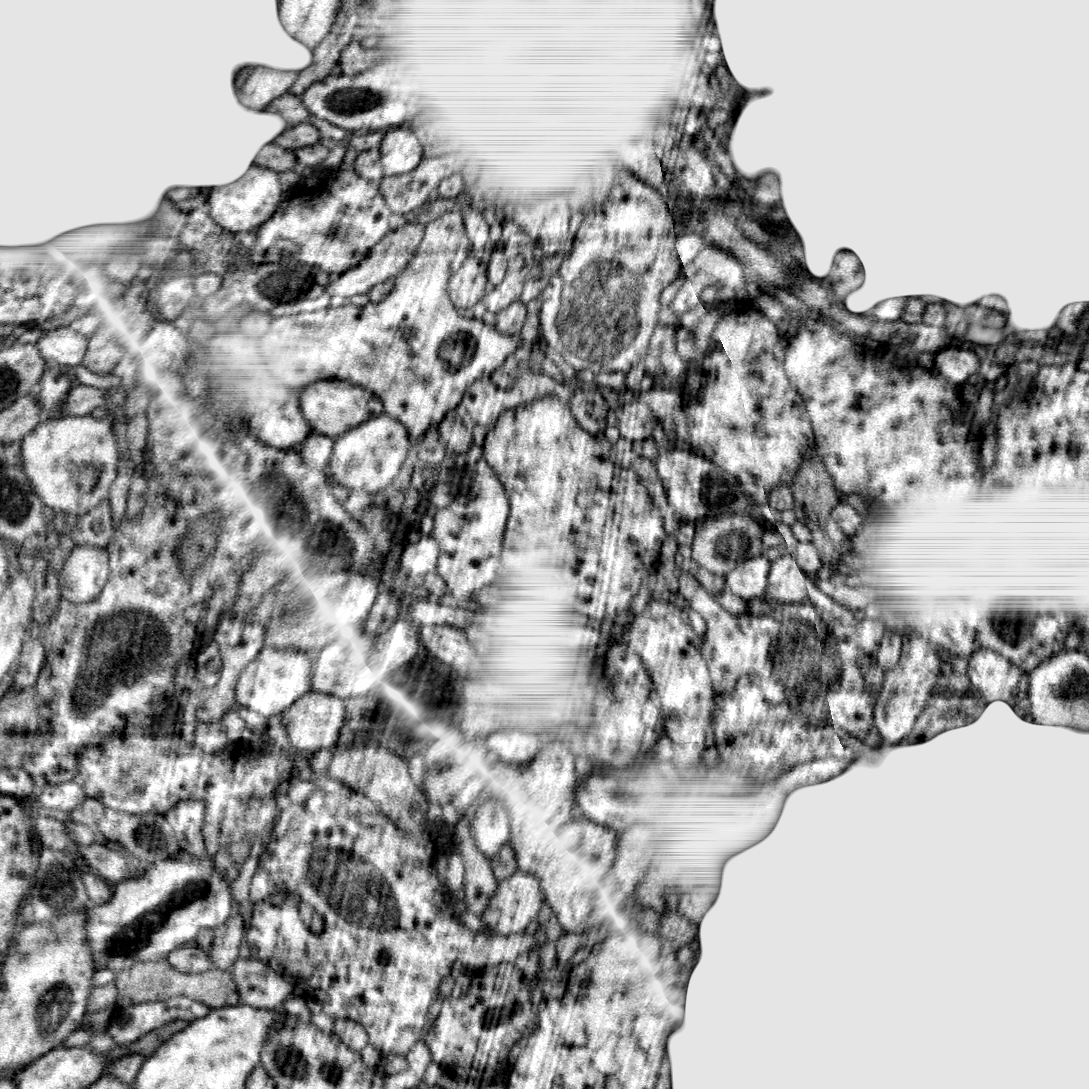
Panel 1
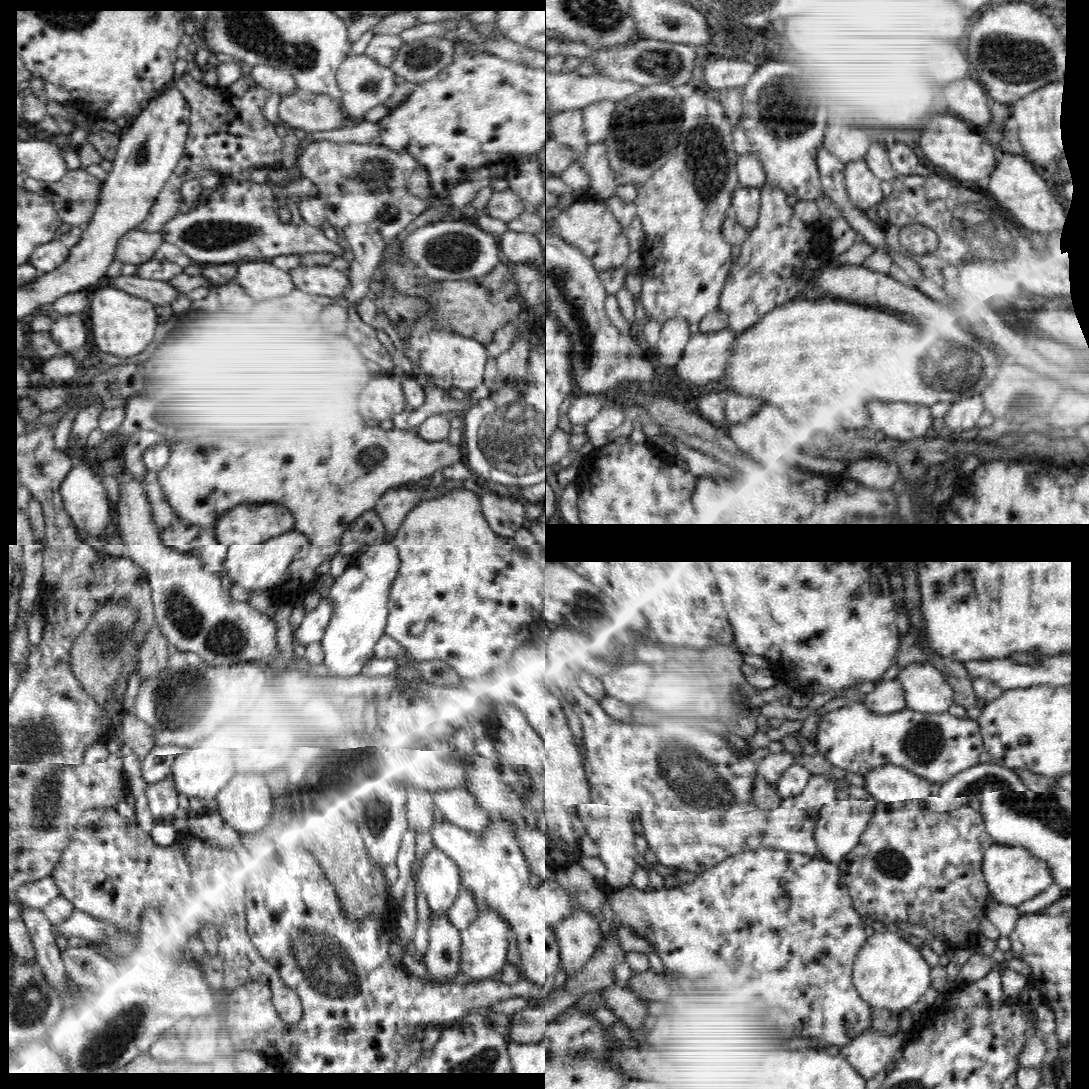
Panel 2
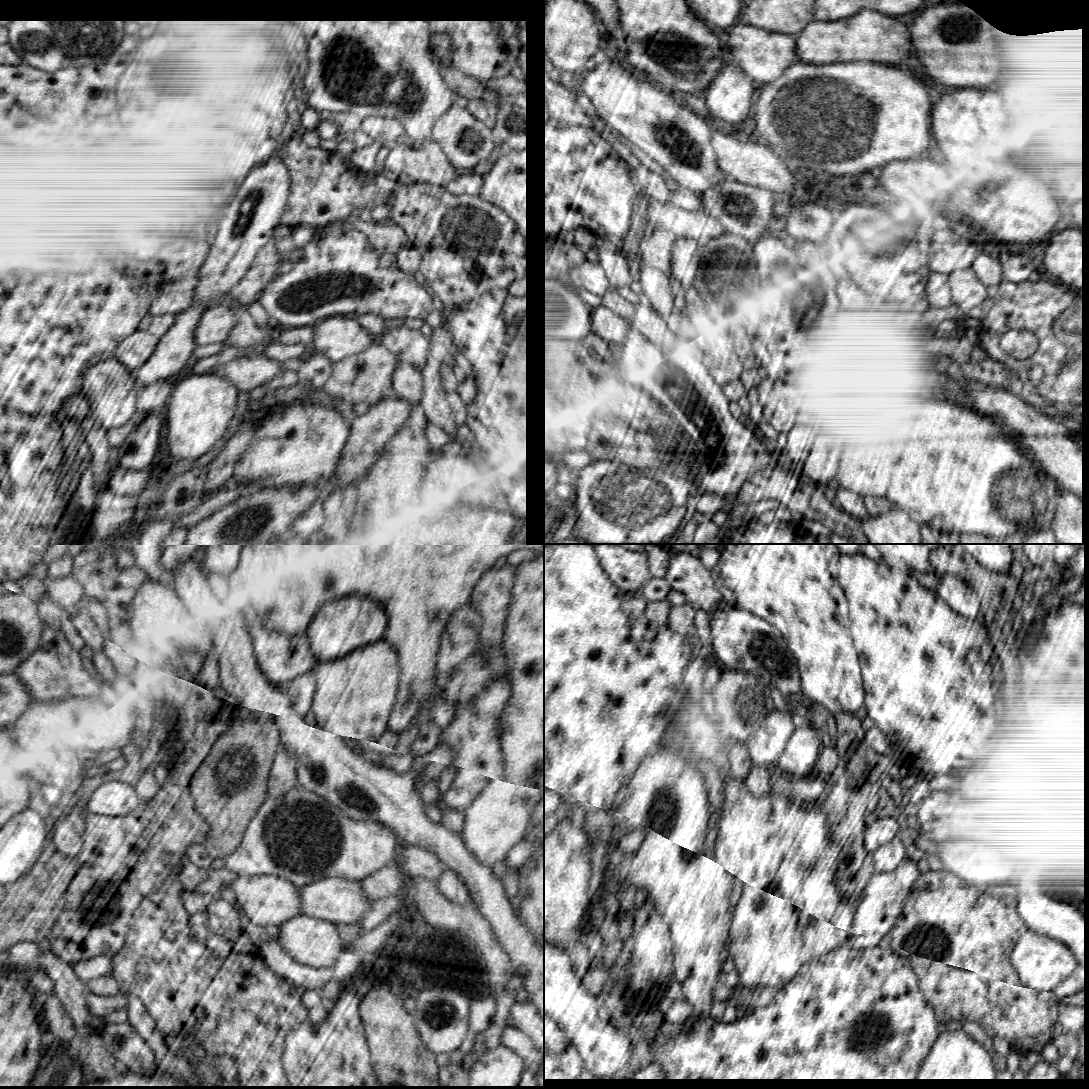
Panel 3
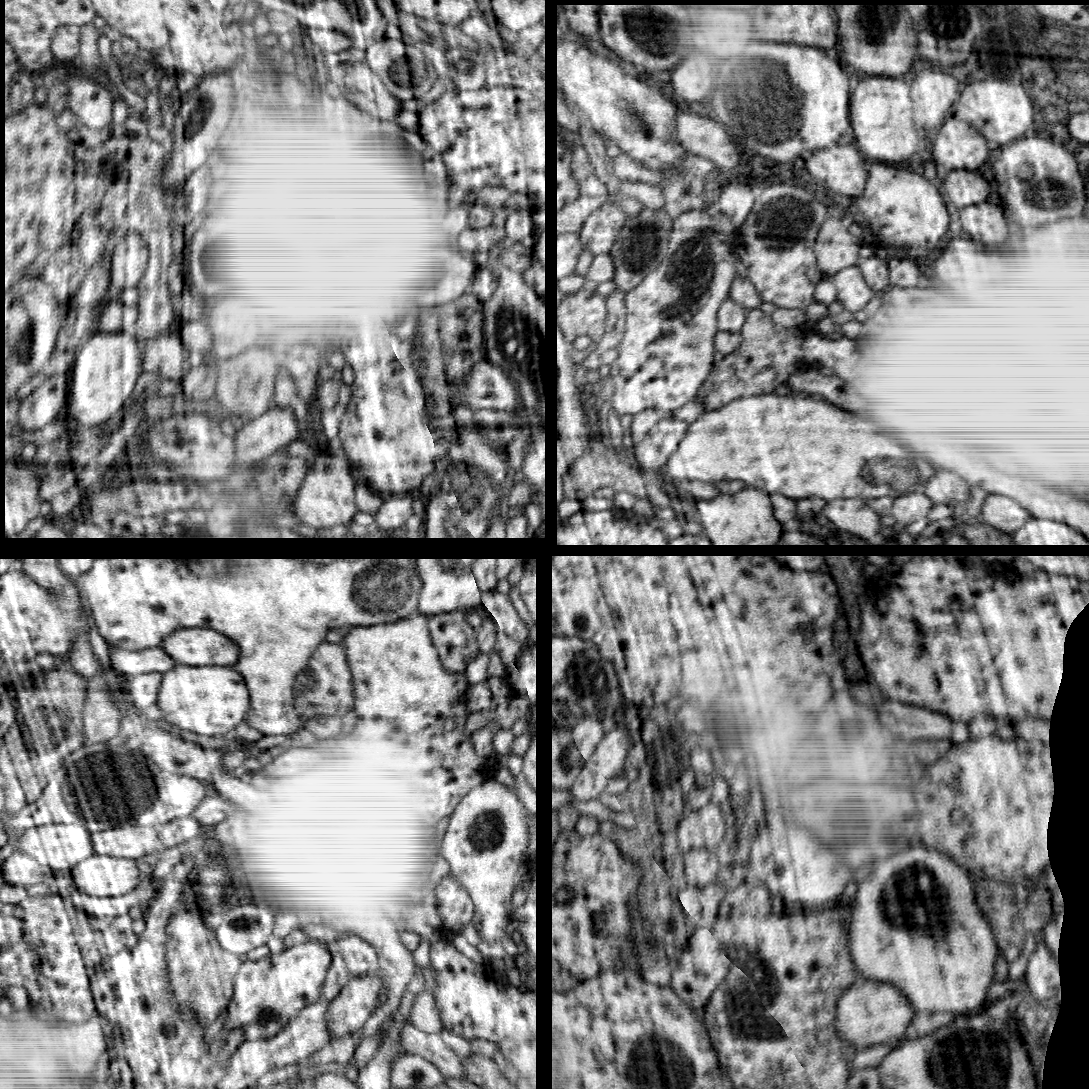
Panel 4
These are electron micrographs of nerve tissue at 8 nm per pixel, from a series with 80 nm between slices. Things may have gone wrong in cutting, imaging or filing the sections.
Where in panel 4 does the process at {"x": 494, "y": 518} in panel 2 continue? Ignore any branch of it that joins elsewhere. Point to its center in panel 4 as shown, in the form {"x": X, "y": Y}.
{"x": 458, "y": 643}

